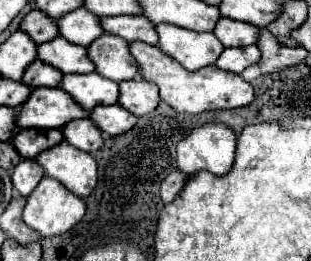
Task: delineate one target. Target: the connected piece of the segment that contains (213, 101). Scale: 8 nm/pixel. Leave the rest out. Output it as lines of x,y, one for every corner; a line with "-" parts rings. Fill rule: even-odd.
131,42
129,52
135,56
135,62
139,66
143,80
157,84
161,100
167,102
177,112
201,114
205,110
239,108
239,106
247,106
253,102
253,86
245,82
239,74
225,72
217,66
205,66
201,70
189,72
177,60
171,60
167,54
159,52
157,46
151,46
145,42

